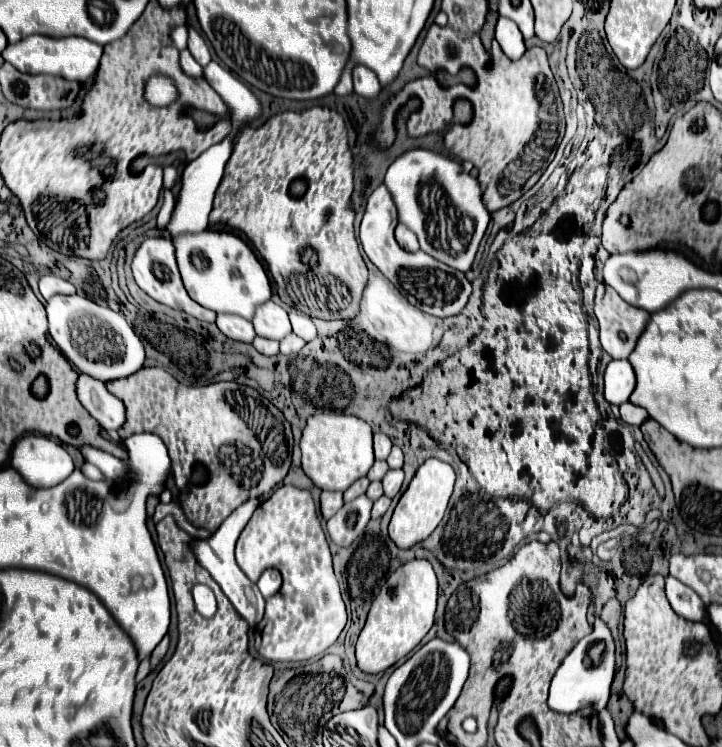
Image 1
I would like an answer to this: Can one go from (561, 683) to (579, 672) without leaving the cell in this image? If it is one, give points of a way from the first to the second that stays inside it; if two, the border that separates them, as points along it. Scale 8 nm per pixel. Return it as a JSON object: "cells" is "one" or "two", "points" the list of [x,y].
{"cells":"one","points":[[570,675]]}

